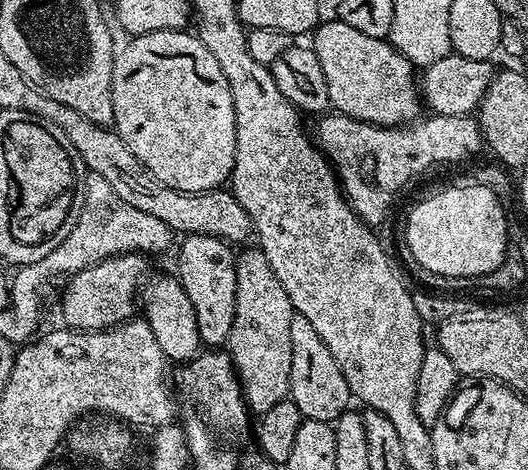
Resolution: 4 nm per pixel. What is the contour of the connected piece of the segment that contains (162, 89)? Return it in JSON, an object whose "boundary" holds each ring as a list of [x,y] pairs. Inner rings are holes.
{"boundary":[[[187,30],[146,33],[127,42],[117,50],[112,70],[112,123],[116,134],[126,141],[126,149],[138,157],[145,171],[162,185],[190,193],[223,188],[231,180],[236,164],[234,101],[226,73],[222,73],[210,49],[202,45],[199,35]]]}

